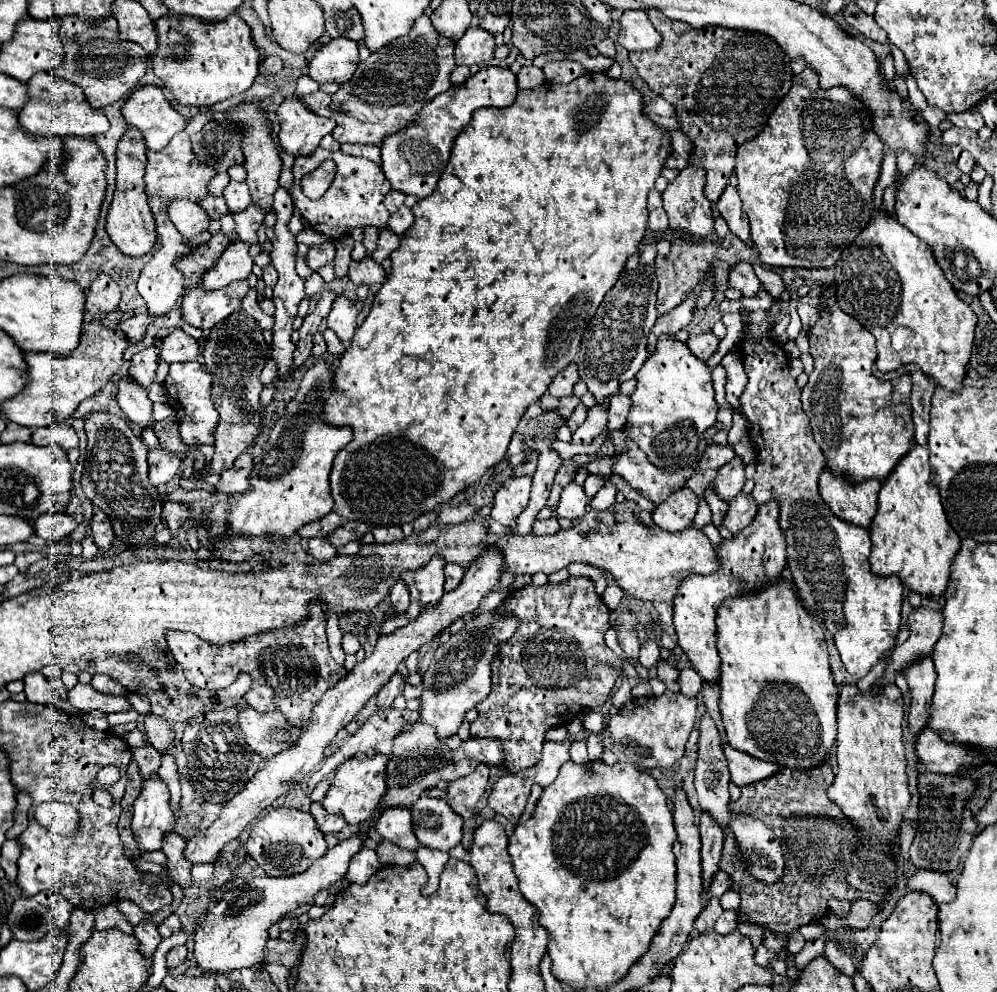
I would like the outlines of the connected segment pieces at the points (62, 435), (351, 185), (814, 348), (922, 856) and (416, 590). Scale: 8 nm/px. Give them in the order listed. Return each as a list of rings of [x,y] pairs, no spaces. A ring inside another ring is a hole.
[[[51,424],[45,428],[37,428],[33,432],[33,444],[47,446],[47,444],[59,444],[63,450],[71,450],[79,446],[79,438],[75,430],[67,424]]]
[[[317,148],[317,152],[313,152],[313,156],[297,156],[295,158],[295,166],[293,166],[293,186],[291,186],[291,196],[293,196],[293,204],[299,208],[301,216],[309,222],[311,228],[315,228],[317,232],[321,232],[323,236],[327,236],[329,240],[339,240],[341,236],[349,234],[353,228],[363,228],[363,226],[377,226],[377,228],[385,228],[387,220],[389,220],[389,212],[383,206],[383,198],[385,194],[391,190],[389,180],[385,178],[383,170],[373,164],[367,158],[357,158],[357,156],[347,156],[341,150],[339,152],[331,152],[331,150],[323,150]],[[325,160],[333,160],[337,164],[337,172],[335,178],[327,190],[327,196],[319,198],[319,200],[309,200],[303,192],[301,192],[301,178],[315,170],[321,162]]]
[[[825,286],[819,294],[819,320],[809,330],[809,354],[815,360],[815,368],[809,374],[809,382],[801,388],[801,402],[803,410],[811,418],[813,438],[823,450],[827,466],[835,474],[851,474],[855,482],[867,478],[885,480],[899,458],[913,448],[913,422],[909,404],[911,376],[903,374],[897,380],[881,380],[873,374],[875,340],[869,330],[865,330],[857,320],[853,320],[853,316],[839,308],[833,286]]]
[[[919,766],[919,826],[915,840],[911,844],[911,862],[917,868],[939,870],[939,872],[959,872],[965,860],[965,852],[969,850],[973,838],[961,830],[961,810],[965,808],[965,800],[971,798],[975,790],[975,782],[961,776],[943,776],[927,772]]]
[[[433,556],[425,568],[417,568],[417,572],[403,572],[401,580],[409,586],[411,600],[421,602],[423,608],[437,604],[443,596],[443,568],[445,560],[441,560],[441,556]]]

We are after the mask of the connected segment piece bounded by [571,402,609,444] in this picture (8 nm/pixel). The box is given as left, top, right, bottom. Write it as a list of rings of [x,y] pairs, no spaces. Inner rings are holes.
[[[601,402],[595,404],[593,408],[587,410],[587,420],[571,434],[571,442],[575,444],[589,444],[595,436],[599,436],[607,424],[607,414],[609,414],[609,404]]]

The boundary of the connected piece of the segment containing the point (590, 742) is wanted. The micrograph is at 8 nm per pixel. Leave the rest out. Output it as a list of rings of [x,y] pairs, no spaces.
[[[595,736],[587,739],[586,746],[590,761],[601,760],[603,746],[601,746],[601,742],[599,742]]]

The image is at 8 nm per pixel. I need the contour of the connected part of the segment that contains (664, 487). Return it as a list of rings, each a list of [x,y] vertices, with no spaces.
[[[611,430],[609,432],[609,438],[615,446],[615,464],[613,464],[613,474],[615,476],[621,476],[623,480],[629,482],[631,488],[635,488],[643,498],[651,500],[653,504],[661,504],[669,498],[669,494],[673,494],[675,490],[679,488],[685,488],[685,482],[689,480],[689,476],[695,472],[695,468],[683,468],[683,470],[675,470],[675,472],[669,472],[669,470],[663,470],[663,468],[657,468],[655,464],[649,464],[645,452],[641,452],[637,448],[637,444],[633,444],[625,430]]]

